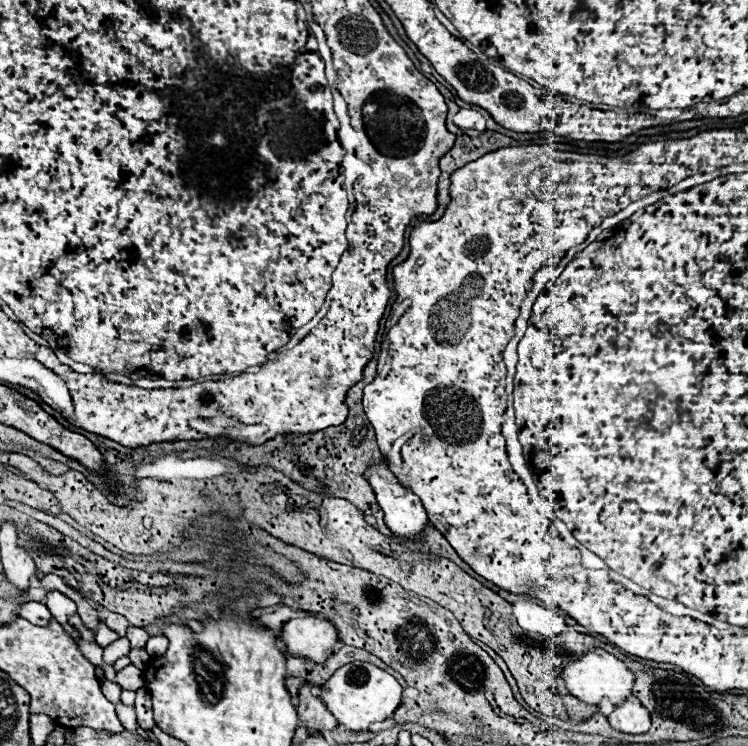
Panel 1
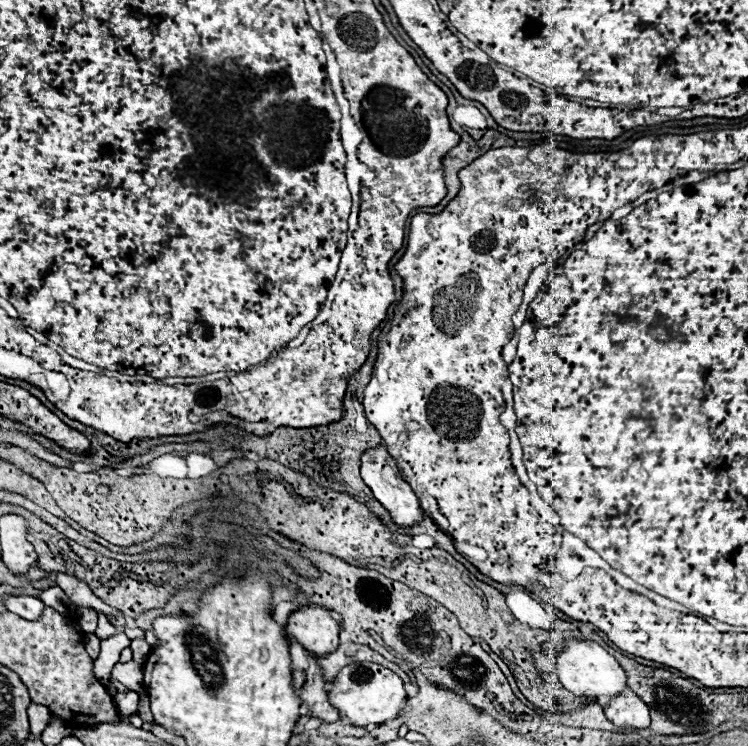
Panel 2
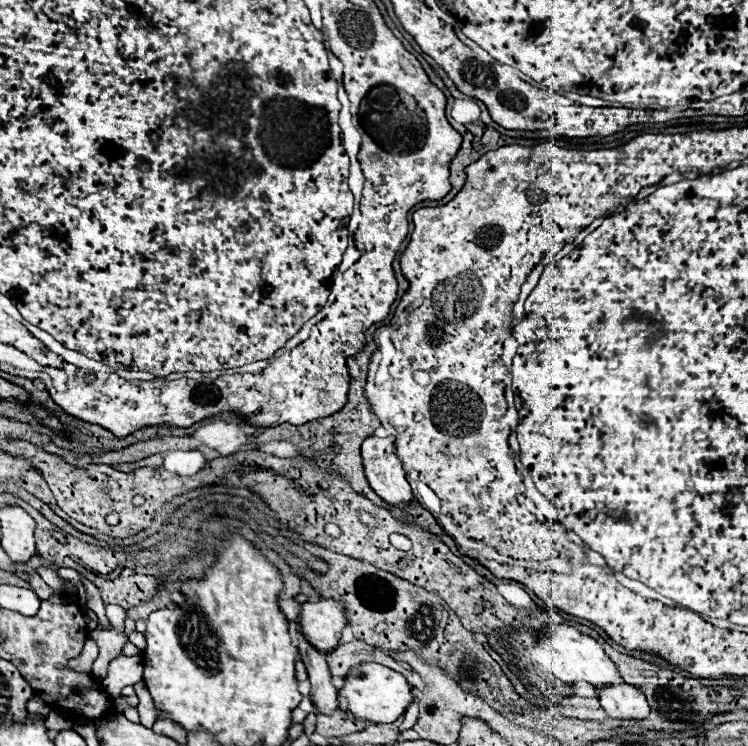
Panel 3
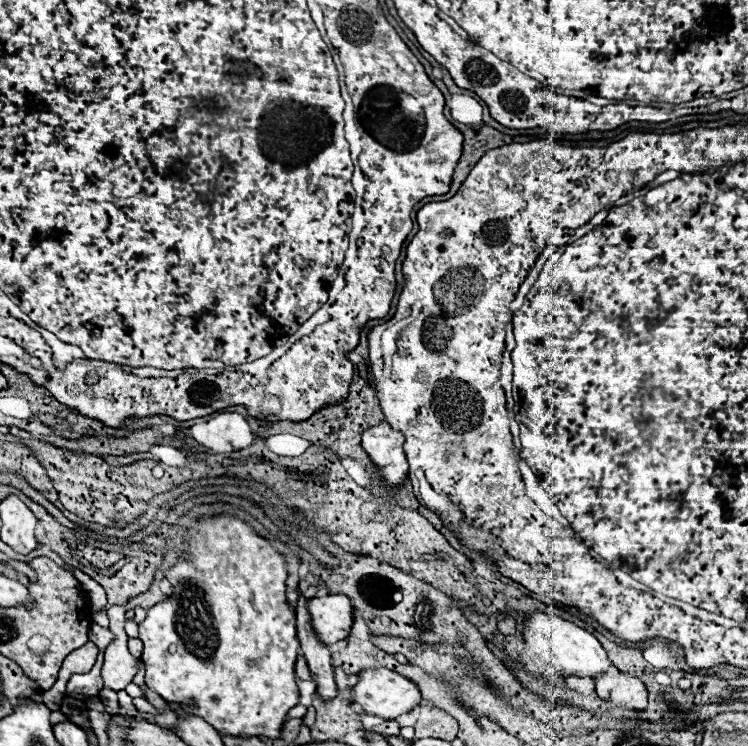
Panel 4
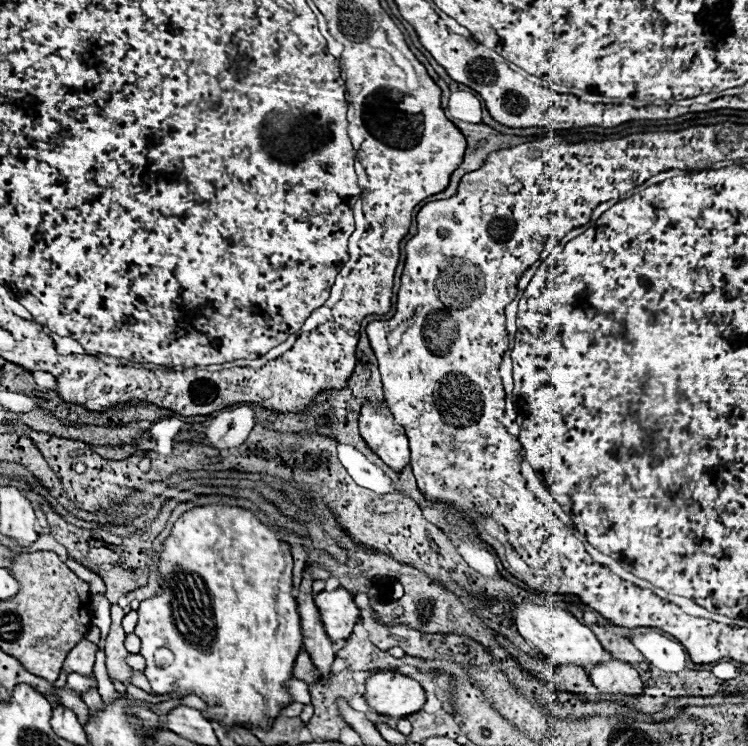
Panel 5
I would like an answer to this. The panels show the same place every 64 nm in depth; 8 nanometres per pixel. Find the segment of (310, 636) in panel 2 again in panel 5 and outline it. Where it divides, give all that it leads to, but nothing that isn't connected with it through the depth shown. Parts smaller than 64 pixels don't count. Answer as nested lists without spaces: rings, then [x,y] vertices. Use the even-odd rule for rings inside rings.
[[[336,588],[330,592],[320,592],[316,594],[316,606],[332,640],[346,640],[352,634],[352,628],[360,618],[360,608],[348,590]]]

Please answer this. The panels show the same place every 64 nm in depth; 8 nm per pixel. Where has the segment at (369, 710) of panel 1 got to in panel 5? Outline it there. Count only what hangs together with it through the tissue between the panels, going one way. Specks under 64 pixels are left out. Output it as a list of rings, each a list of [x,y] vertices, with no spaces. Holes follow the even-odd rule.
[[[380,670],[366,682],[364,698],[378,714],[402,718],[422,710],[426,692],[422,684],[410,676]]]

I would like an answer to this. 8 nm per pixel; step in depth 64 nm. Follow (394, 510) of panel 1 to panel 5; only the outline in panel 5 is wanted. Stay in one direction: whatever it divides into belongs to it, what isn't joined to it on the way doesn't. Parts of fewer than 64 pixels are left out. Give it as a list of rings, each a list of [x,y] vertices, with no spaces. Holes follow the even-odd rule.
[[[370,400],[362,402],[360,412],[360,434],[368,442],[368,446],[392,468],[402,470],[410,460],[408,450],[408,438],[404,434],[404,428],[394,424],[394,416],[382,400],[380,404],[374,404]]]

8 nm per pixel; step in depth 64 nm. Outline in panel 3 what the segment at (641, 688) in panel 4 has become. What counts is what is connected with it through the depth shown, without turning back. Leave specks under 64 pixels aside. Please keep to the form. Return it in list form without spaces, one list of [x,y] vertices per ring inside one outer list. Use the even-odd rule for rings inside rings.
[[[610,684],[600,688],[598,692],[602,708],[608,712],[612,718],[634,718],[642,720],[648,716],[650,706],[646,702],[646,696],[642,694],[640,688],[632,684]]]

